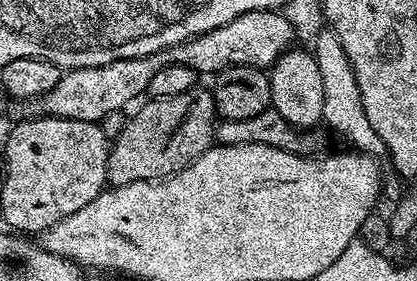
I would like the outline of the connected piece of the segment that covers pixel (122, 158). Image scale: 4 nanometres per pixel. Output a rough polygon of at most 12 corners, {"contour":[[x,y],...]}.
{"contour":[[207,87],[148,98],[108,150],[108,184],[162,180],[216,140]]}

